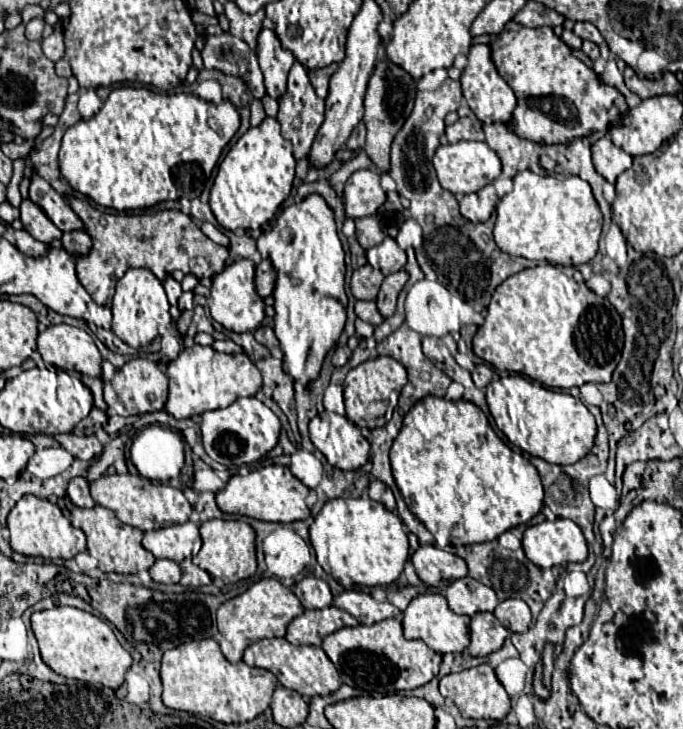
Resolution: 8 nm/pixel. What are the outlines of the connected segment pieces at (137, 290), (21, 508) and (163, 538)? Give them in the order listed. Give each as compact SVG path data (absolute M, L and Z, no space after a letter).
M132 268L116 284L116 294L112 300L112 332L132 348L146 346L160 336L160 328L172 328L172 318L168 310L170 304L162 282L148 268Z
M26 494L18 500L18 504L8 514L8 530L10 530L10 546L18 554L26 556L42 556L48 560L68 560L78 552L86 550L86 536L82 530L76 530L70 520L62 514L56 504L48 500L40 500L32 494Z
M188 520L184 524L174 524L168 528L146 532L142 546L150 550L156 558L182 562L184 558L198 554L202 540L198 526L192 520Z

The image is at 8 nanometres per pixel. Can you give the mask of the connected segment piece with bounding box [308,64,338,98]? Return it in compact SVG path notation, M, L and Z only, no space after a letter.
M330 64L330 66L324 66L324 68L316 68L316 70L308 70L308 76L310 76L310 82L316 90L316 94L320 98L324 98L328 94L328 82L330 82L330 76L336 72L338 64Z

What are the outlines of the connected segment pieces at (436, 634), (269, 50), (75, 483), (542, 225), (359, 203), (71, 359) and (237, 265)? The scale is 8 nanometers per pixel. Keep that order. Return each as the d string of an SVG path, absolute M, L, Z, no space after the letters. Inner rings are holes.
M418 594L408 608L404 610L404 618L402 618L402 626L404 626L404 636L408 640L412 638L420 638L424 640L434 652L446 654L446 652L462 652L468 644L470 644L470 618L468 616L458 616L454 614L448 604L446 598L442 594Z
M264 28L258 36L258 46L260 46L258 62L264 72L266 92L270 98L278 100L286 92L286 78L288 78L288 72L290 72L292 64L296 62L296 58L290 50L282 48L274 30Z
M72 478L70 480L70 484L68 484L68 498L78 508L94 508L96 506L96 502L90 496L86 478Z
M532 170L514 176L514 190L496 206L494 240L510 256L546 260L560 266L588 264L598 252L602 212L590 184L578 176L538 176Z
M358 170L344 188L344 206L348 218L372 216L386 202L386 192L380 186L380 172Z
M48 326L38 334L38 352L46 364L60 370L76 370L80 374L100 376L102 356L90 334L76 326Z
M250 258L234 262L226 266L220 274L216 274L212 282L212 294L208 300L208 308L212 318L222 324L226 330L244 334L244 332L254 332L260 322L264 320L264 300L256 294L254 288L254 262Z

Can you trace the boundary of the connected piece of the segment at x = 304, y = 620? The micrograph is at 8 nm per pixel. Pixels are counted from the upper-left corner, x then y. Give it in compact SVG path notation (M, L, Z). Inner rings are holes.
M328 606L322 610L304 610L304 614L300 614L288 624L286 640L290 644L320 646L328 634L344 626L356 626L356 624L358 622L354 620L354 616L336 606Z

